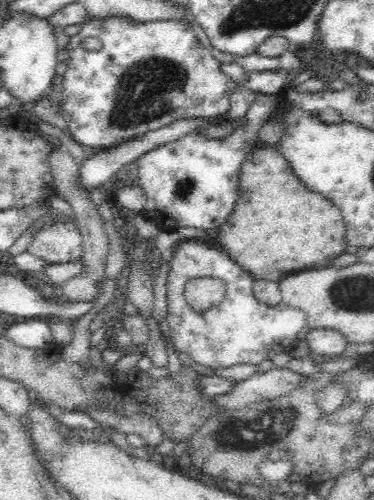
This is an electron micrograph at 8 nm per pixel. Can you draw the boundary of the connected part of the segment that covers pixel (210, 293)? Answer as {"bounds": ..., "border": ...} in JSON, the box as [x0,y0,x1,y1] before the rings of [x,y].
{"bounds":[184,278,226,314],"border":[[[218,278],[188,280],[184,288],[184,298],[196,314],[202,314],[212,306],[220,306],[224,296],[226,296],[226,284],[224,280]]]}

